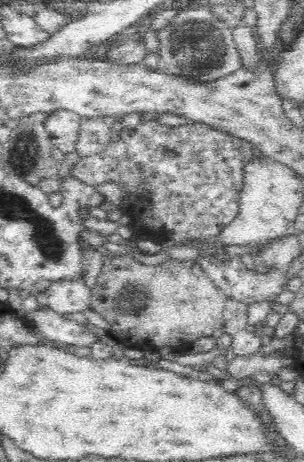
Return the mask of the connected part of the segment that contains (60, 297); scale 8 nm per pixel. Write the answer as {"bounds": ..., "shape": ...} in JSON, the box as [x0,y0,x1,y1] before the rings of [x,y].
{"bounds":[47,277,92,316],"shape":[[[84,277],[50,281],[47,294],[47,306],[63,316],[90,309],[92,287],[85,283]]]}

